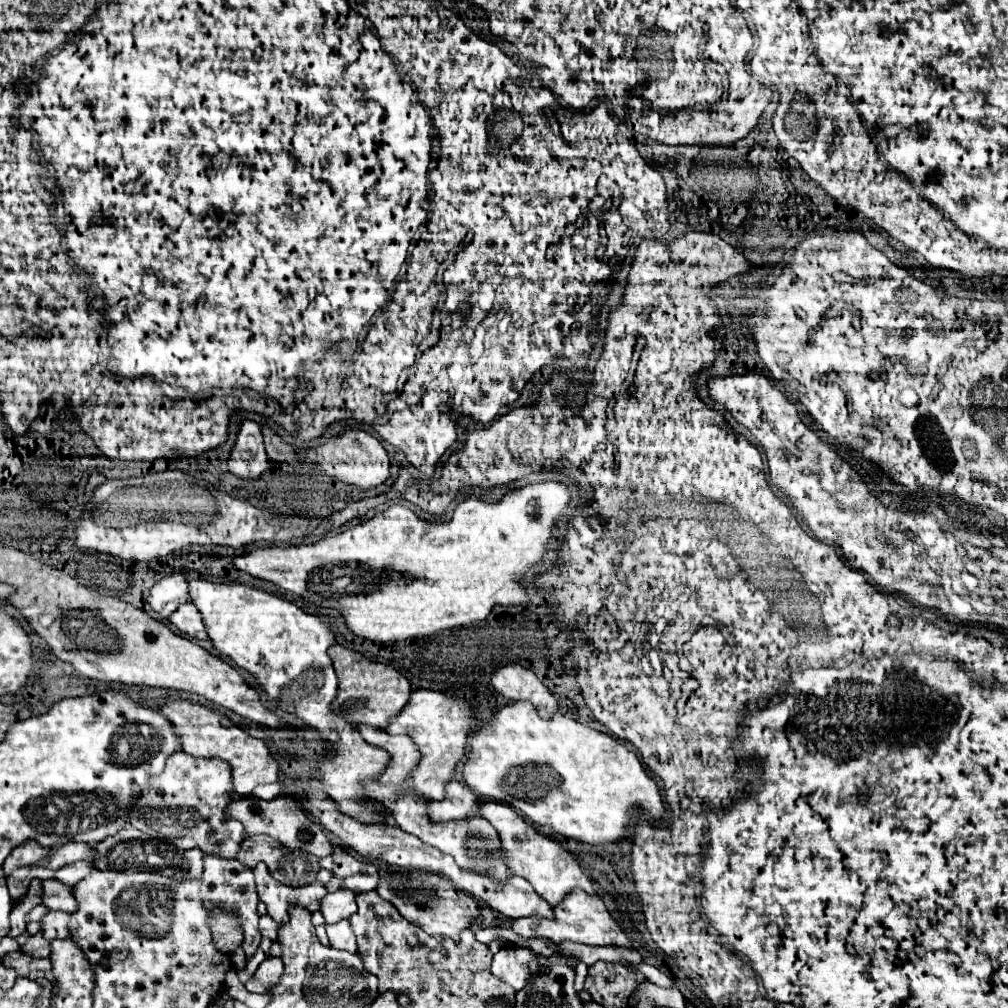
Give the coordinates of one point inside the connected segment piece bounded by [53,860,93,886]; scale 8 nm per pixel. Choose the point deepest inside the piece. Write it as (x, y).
(71, 874)

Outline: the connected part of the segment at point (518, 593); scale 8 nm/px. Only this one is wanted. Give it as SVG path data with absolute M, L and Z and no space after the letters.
M541 482L513 490L499 502L487 500L487 496L471 496L457 504L451 522L427 522L409 508L393 504L375 518L351 526L337 536L291 548L259 548L235 556L231 564L259 580L275 582L311 604L319 600L317 604L321 608L339 612L345 618L345 626L359 638L373 642L423 638L455 626L481 622L489 616L493 606L523 604L527 600L523 588L525 570L533 568L545 554L557 514L569 506L569 500L567 486L559 482Z

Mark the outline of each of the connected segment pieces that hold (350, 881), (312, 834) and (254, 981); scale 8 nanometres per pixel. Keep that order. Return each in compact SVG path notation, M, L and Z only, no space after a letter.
M353 874L353 876L347 876L347 878L343 880L341 888L359 894L359 892L375 890L377 882L379 882L379 876L377 876L377 874Z
M277 796L273 800L241 798L241 800L229 802L225 806L225 814L233 820L239 820L245 826L247 836L269 834L271 838L279 840L283 846L287 846L291 850L301 850L305 854L313 854L319 858L333 854L333 846L329 844L329 838L325 836L323 828L313 824L313 820L309 820L307 814L303 810L299 810L299 806L293 798L287 798L287 796Z
M267 958L255 972L255 976L245 984L245 988L249 992L265 992L269 986L273 986L273 982L277 982L277 978L281 976L283 970L283 962L279 958Z

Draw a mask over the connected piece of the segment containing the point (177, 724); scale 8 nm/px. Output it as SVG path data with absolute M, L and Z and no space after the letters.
M185 700L169 702L159 708L159 712L167 718L167 722L175 728L177 736L181 738L181 750L197 756L197 758L221 758L229 762L233 770L233 792L239 796L251 794L251 790L259 784L271 784L279 778L279 764L273 756L269 756L269 750L263 740L257 740L249 736L245 730L231 724L227 716L215 714L213 710L191 704Z

